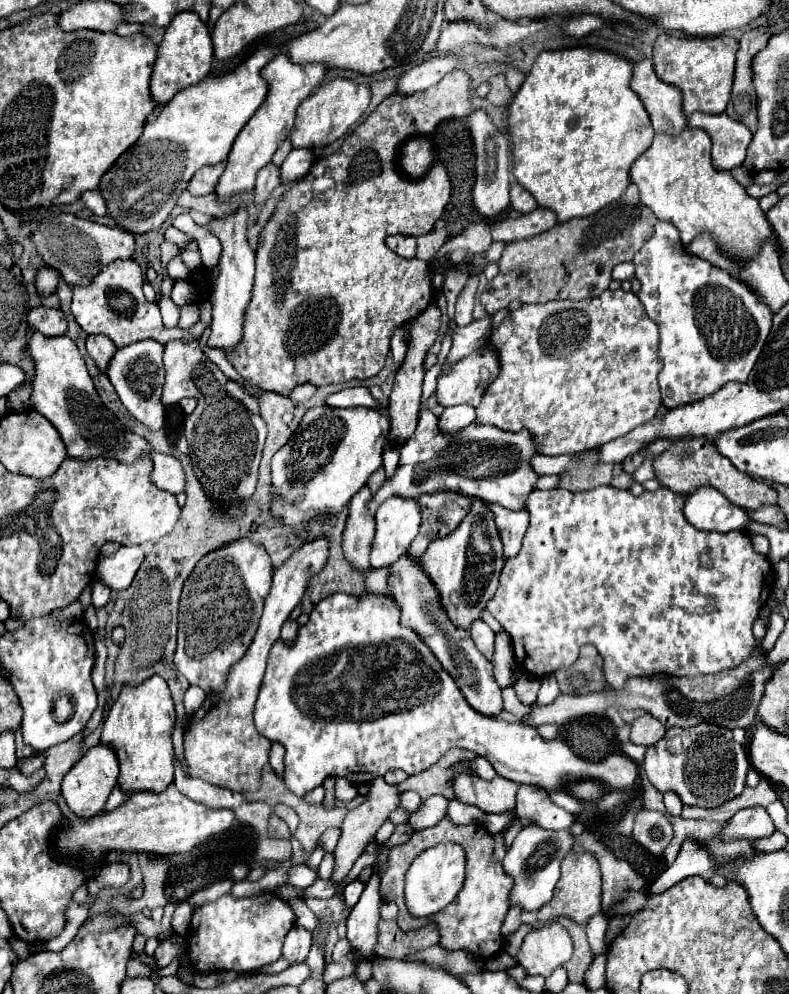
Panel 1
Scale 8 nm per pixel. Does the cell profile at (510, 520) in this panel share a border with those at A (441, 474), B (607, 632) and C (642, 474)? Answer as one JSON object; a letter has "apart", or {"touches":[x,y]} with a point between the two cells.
{"A":{"touches":[506,507]},"B":{"touches":[524,534]},"C":"apart"}

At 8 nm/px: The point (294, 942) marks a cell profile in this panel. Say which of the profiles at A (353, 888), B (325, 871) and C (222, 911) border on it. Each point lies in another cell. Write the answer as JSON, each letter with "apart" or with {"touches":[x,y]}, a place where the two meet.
{"A":"apart","B":"apart","C":{"touches":[285,938]}}

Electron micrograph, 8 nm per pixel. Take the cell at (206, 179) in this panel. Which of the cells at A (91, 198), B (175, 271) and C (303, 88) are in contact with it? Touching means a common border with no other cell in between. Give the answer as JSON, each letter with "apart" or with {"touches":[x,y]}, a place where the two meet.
{"A":"apart","B":"apart","C":{"touches":[220,176]}}

